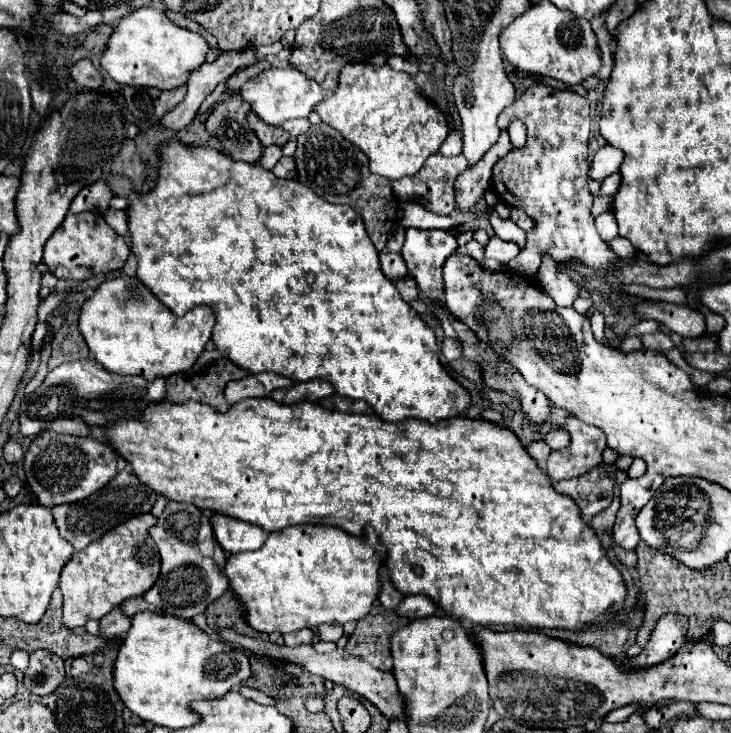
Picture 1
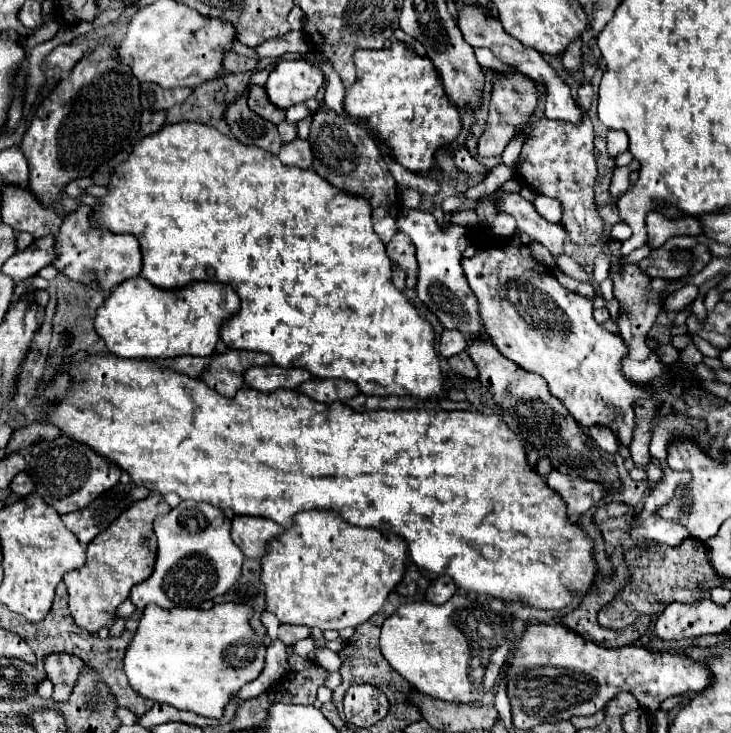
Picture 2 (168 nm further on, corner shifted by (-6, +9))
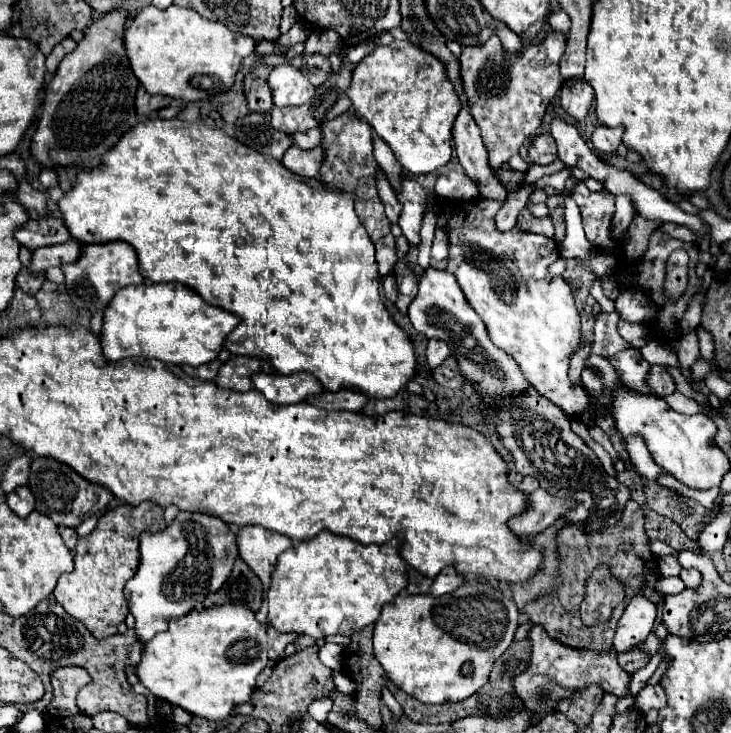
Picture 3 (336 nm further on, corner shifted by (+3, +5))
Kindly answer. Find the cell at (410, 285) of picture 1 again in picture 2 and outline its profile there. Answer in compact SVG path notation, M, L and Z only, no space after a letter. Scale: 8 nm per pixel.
M401 232L395 233L386 245L386 252L392 262L397 263L407 273L405 286L412 289L416 287L418 263L416 260L416 248L407 235Z

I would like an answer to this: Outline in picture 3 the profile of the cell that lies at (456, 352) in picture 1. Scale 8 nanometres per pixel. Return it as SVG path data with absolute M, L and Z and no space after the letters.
M430 339L430 341L428 341L428 351L426 351L426 355L428 355L428 365L434 369L434 367L442 365L442 361L450 355L450 349L448 349L448 345L446 345L444 341L440 341L440 339Z

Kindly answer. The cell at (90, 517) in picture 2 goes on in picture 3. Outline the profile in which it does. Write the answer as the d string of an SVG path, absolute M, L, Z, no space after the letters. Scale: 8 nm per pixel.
M58 525L58 531L60 531L60 535L62 535L62 539L64 539L64 543L74 551L74 547L76 547L76 541L78 541L78 533L76 533L76 529L72 529L72 527L66 527L66 525Z

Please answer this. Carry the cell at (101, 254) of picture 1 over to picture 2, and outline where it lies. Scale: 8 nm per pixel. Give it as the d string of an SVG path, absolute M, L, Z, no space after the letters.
M81 205L77 211L65 215L57 235L57 257L53 265L71 281L85 283L91 289L111 291L117 287L117 283L141 273L141 249L137 237L133 235L117 235L109 229L93 229L89 225L89 211L91 207Z

